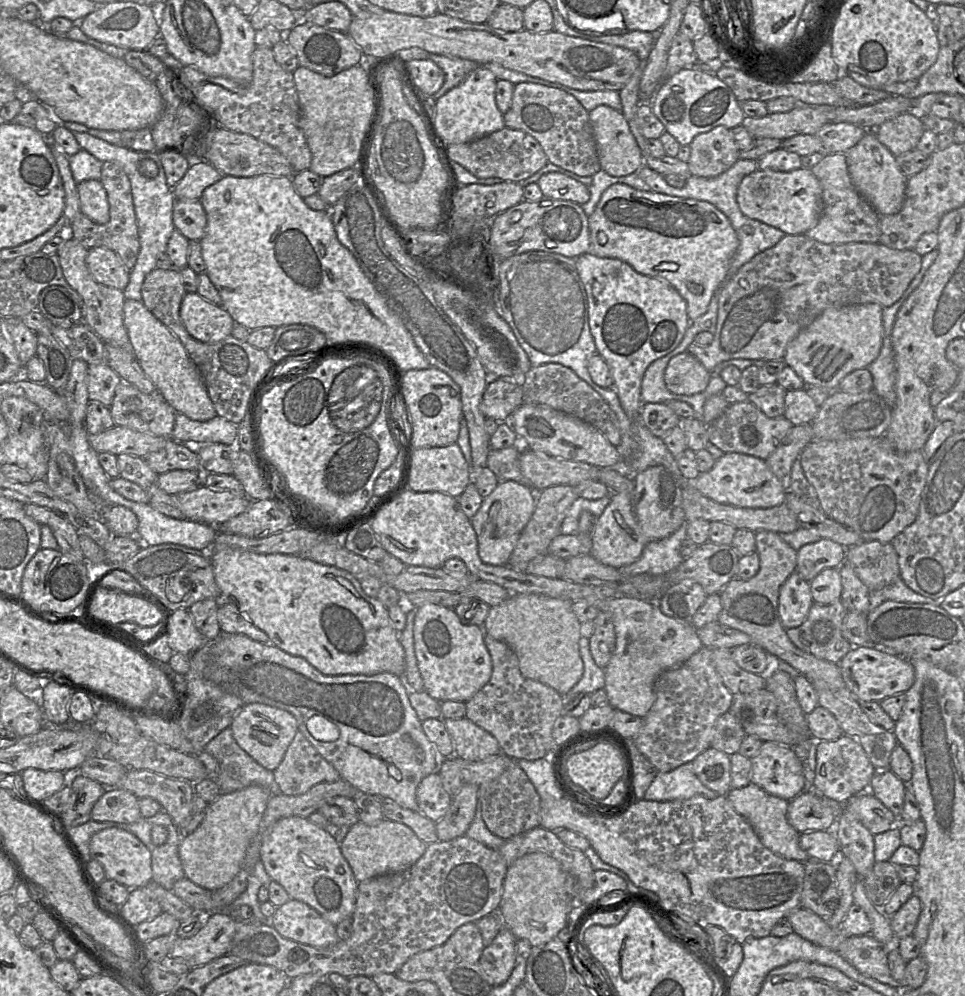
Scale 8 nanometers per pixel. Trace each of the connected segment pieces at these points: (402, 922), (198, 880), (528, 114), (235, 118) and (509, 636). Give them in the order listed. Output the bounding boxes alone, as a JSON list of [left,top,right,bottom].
[[227,835,508,979],[179,785,271,891],[503,83,601,177],[174,46,311,173],[483,594,584,694]]

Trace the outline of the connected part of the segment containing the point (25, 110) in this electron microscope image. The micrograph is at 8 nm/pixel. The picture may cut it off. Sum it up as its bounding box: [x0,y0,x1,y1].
[8,97,61,136]

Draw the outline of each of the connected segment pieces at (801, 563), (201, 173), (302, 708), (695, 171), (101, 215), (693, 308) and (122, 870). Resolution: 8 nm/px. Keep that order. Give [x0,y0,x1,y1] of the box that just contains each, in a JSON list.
[[796,539,846,582],[172,158,227,200],[203,631,443,811],[689,126,739,178],[77,180,109,224],[589,184,739,321],[90,828,152,889]]

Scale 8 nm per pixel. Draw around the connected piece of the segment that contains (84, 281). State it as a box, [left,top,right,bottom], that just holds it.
[56,235,132,349]

